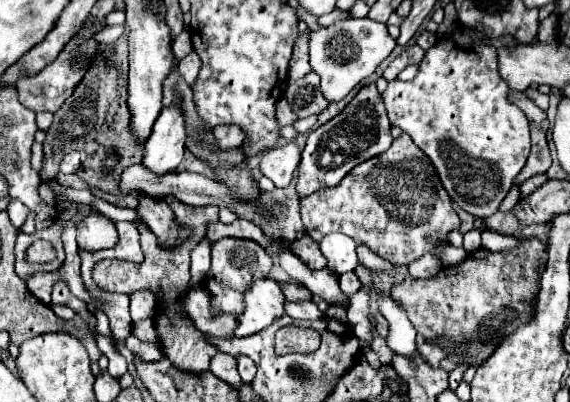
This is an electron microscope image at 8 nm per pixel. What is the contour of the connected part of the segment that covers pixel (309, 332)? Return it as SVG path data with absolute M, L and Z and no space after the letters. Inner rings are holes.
M280 328L276 332L276 352L314 352L320 346L320 334L312 328Z

